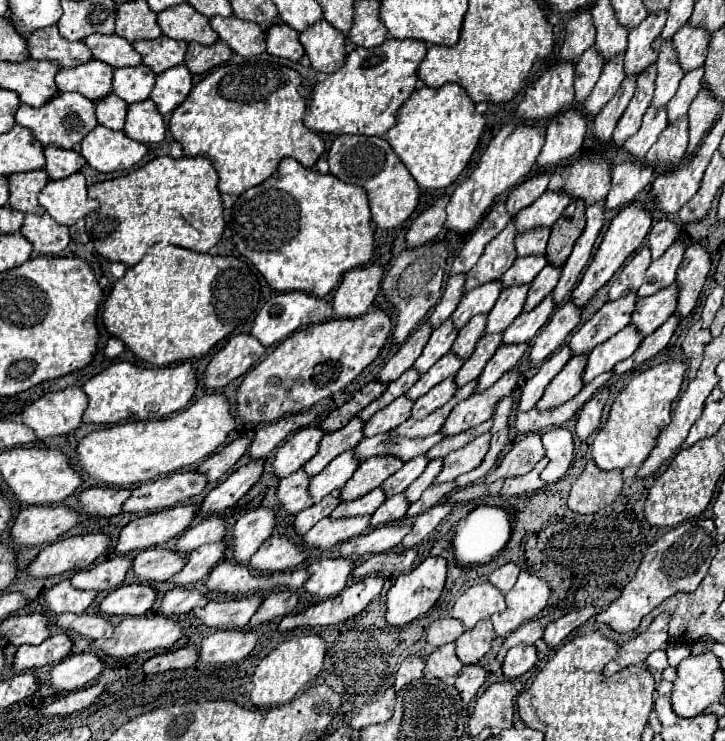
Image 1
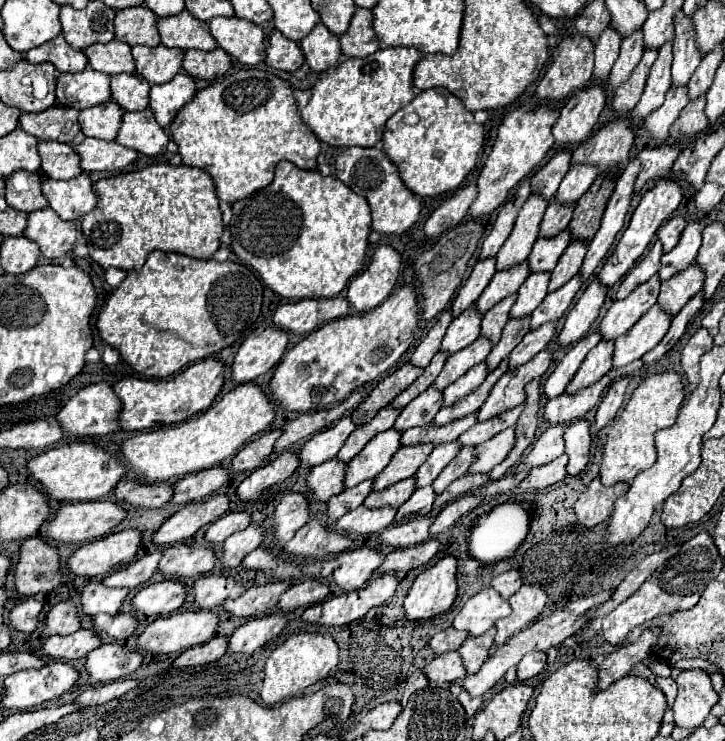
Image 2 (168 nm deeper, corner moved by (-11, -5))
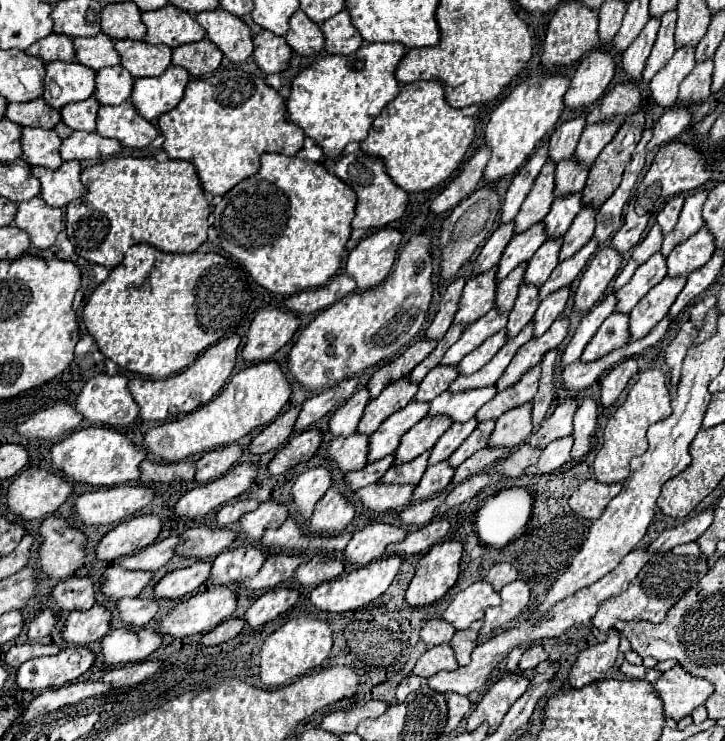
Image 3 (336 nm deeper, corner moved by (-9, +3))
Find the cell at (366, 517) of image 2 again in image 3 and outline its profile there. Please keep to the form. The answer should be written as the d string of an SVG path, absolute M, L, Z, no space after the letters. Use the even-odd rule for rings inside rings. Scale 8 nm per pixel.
M373 483L373 485L359 489L355 495L365 509L371 509L375 513L383 513L383 511L405 507L411 501L413 487L411 485L379 485L379 483Z

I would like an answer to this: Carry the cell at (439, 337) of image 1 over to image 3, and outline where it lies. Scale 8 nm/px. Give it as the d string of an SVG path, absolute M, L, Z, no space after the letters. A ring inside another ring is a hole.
M497 267L469 279L465 283L465 289L463 289L463 295L459 301L459 309L453 319L455 325L467 327L495 307L495 287L497 287L495 277L493 277L495 271L497 271Z

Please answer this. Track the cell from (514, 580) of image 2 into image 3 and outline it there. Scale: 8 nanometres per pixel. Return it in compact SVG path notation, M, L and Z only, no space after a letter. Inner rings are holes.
M499 563L499 565L491 567L487 573L487 581L493 585L495 591L501 591L507 583L511 583L515 579L517 579L517 571L509 563Z

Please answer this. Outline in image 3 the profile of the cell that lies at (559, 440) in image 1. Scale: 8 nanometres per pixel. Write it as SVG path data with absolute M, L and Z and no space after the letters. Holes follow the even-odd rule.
M585 399L573 419L573 449L571 457L579 459L589 451L589 439L597 427L597 403L593 399Z

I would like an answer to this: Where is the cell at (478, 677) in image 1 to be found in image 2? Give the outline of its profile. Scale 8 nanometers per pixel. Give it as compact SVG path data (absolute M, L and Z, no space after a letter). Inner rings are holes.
M461 691L457 699L459 699L459 703L463 705L467 717L473 717L473 715L481 709L481 703L483 703L483 699L475 699L475 697L471 697L471 695L467 695L467 691Z

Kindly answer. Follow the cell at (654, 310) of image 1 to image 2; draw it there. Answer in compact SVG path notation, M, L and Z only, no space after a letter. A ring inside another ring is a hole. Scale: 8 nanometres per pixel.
M691 263L687 269L675 273L671 279L661 283L659 293L659 305L669 311L671 315L677 315L681 307L703 289L703 269L697 263Z

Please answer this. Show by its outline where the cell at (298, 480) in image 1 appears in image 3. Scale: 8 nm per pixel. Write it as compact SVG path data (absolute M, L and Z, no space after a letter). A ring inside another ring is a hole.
M351 435L347 439L333 439L329 445L329 461L341 473L359 471L367 465L367 435Z

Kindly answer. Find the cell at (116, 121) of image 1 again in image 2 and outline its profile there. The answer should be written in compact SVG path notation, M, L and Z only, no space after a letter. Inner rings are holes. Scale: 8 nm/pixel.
M107 101L95 107L83 109L79 113L79 125L83 129L83 135L103 139L103 141L113 141L123 113L125 111L115 101Z

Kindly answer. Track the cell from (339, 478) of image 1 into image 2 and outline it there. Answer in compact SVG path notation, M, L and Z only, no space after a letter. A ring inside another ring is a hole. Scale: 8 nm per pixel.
M397 429L383 431L367 443L367 447L349 461L345 475L345 487L353 487L365 479L375 479L391 461L395 451L401 447L401 433Z

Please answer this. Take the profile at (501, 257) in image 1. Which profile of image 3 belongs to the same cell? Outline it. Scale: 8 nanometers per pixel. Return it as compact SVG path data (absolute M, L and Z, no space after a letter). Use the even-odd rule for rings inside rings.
M545 163L541 173L537 175L533 189L529 191L527 199L523 201L519 215L515 217L515 235L519 235L521 231L527 231L529 227L533 227L537 223L541 223L543 217L549 213L551 203L553 203L553 187L555 187L553 171L555 171L555 165Z

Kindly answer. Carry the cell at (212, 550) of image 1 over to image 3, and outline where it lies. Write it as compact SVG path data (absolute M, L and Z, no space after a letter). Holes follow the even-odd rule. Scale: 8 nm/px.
M267 501L267 503L261 503L255 511L245 513L239 519L239 527L241 527L243 539L253 545L259 541L259 537L263 535L265 529L269 529L269 527L277 529L277 527L281 527L281 523L285 519L287 519L287 507Z

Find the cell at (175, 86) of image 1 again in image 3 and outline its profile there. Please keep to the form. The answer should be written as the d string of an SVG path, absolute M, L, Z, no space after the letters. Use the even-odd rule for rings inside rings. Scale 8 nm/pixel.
M171 65L159 77L135 79L131 103L137 107L137 111L141 111L145 119L153 121L177 107L187 83L189 83L189 73L183 67Z

